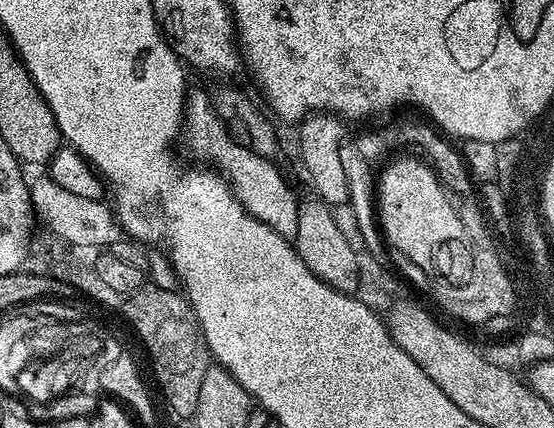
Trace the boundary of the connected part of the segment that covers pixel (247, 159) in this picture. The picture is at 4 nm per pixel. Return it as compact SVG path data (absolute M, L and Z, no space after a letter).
M209 96L194 97L187 100L184 110L184 141L190 144L190 149L198 157L218 165L217 172L234 190L234 198L245 207L258 221L263 221L278 234L287 239L293 238L298 230L299 198L294 198L280 170L269 157L256 155L248 147L238 144L230 136L230 130L223 125L222 120L214 112Z

